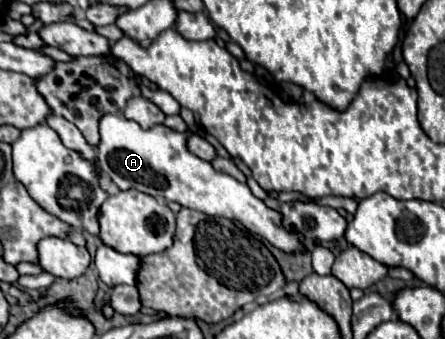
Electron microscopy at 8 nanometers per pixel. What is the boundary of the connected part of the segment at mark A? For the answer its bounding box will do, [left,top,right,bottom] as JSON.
[98,115,308,253]

